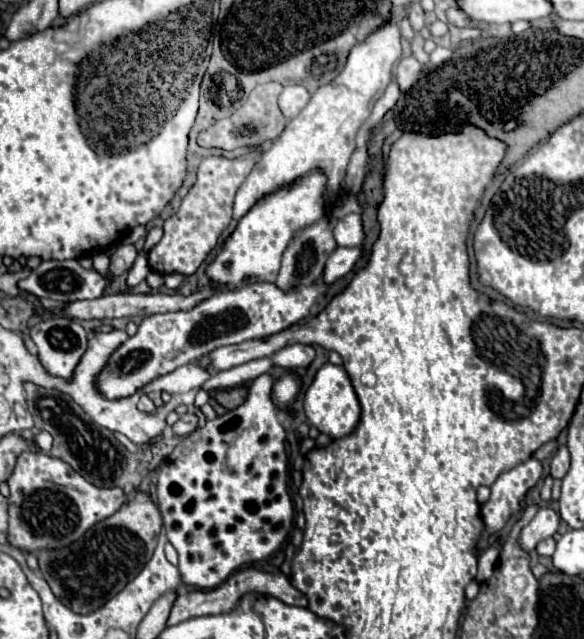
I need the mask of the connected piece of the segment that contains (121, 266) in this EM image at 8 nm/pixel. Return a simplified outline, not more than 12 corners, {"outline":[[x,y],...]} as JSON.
{"outline":[[122,244],[112,254],[112,274],[126,272],[134,264],[138,250]]}

